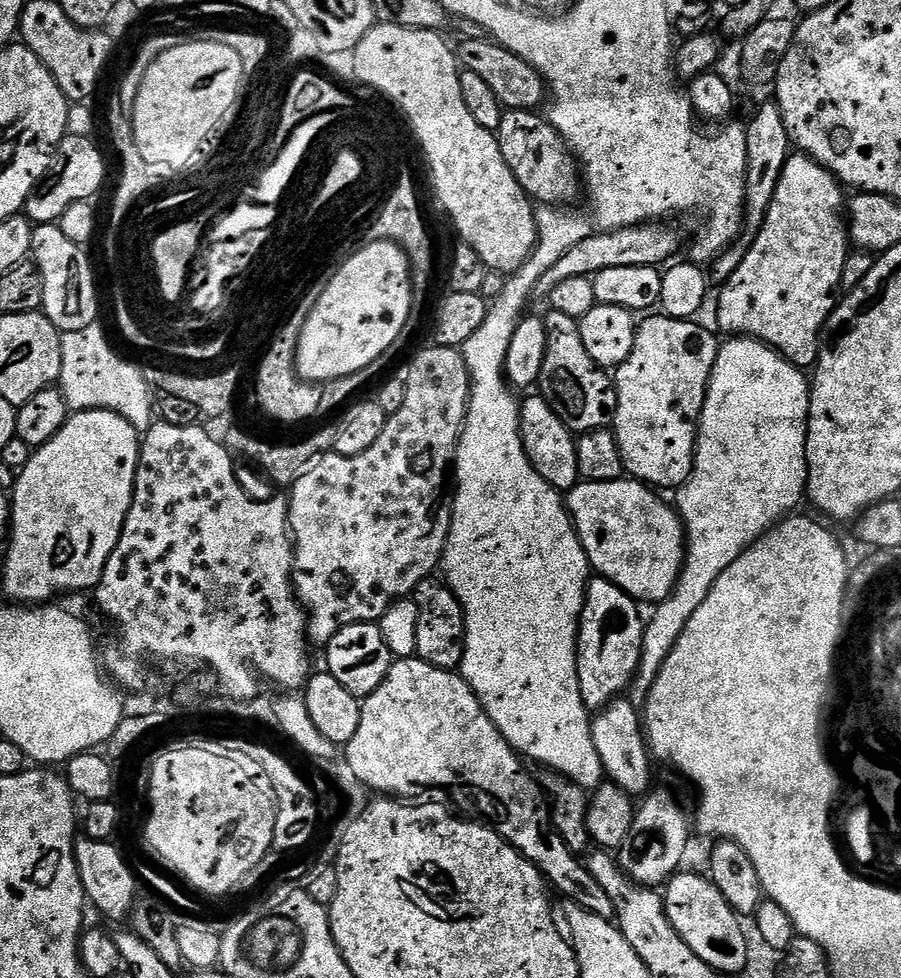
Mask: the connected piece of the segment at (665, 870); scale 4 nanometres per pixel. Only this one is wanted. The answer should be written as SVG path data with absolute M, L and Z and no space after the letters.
M652 790L643 797L642 803L636 811L636 819L632 822L632 829L624 843L618 849L618 863L630 879L636 884L645 886L660 886L672 879L681 871L684 855L688 852L688 824L690 828L690 816L684 813L682 805L676 801L672 792L656 792Z

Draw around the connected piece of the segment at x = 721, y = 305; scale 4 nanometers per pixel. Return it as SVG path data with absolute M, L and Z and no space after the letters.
M792 154L788 157L787 162L781 170L781 176L778 178L777 190L774 191L773 201L770 202L769 210L766 212L765 221L758 229L756 236L751 237L748 244L748 252L742 260L742 264L734 271L732 277L722 284L719 289L720 301L716 304L716 320L720 323L719 331L724 334L731 334L736 338L751 338L760 340L764 344L768 344L781 356L785 356L795 368L808 370L815 365L820 354L820 337L824 331L824 324L828 320L828 315L834 311L838 303L838 295L836 291L841 291L842 285L842 266L846 266L846 258L850 255L850 237L848 235L848 226L846 223L846 195L845 189L839 180L836 179L830 170L826 170L811 156L803 154Z

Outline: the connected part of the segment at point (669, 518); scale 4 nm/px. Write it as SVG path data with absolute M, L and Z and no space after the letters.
M624 476L614 482L580 481L565 495L589 567L645 605L667 601L684 565L684 521L660 496L649 485Z

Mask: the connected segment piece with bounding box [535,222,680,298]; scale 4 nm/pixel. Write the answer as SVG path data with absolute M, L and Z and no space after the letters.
M645 222L613 232L597 231L590 238L582 238L578 246L570 246L570 250L566 250L566 254L562 254L562 258L558 258L558 262L554 262L554 266L550 266L550 270L546 270L542 278L538 278L535 295L551 297L554 286L564 282L566 278L591 278L602 270L610 270L610 266L667 265L673 259L671 256L680 248L680 232L668 224L671 223Z

